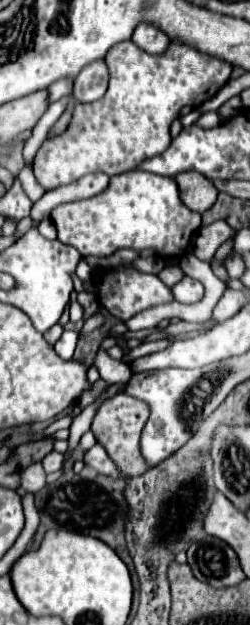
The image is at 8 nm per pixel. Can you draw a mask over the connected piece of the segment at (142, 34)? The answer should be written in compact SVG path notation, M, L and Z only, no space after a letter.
M141 24L135 28L131 40L147 54L163 54L169 48L170 40L155 26Z

